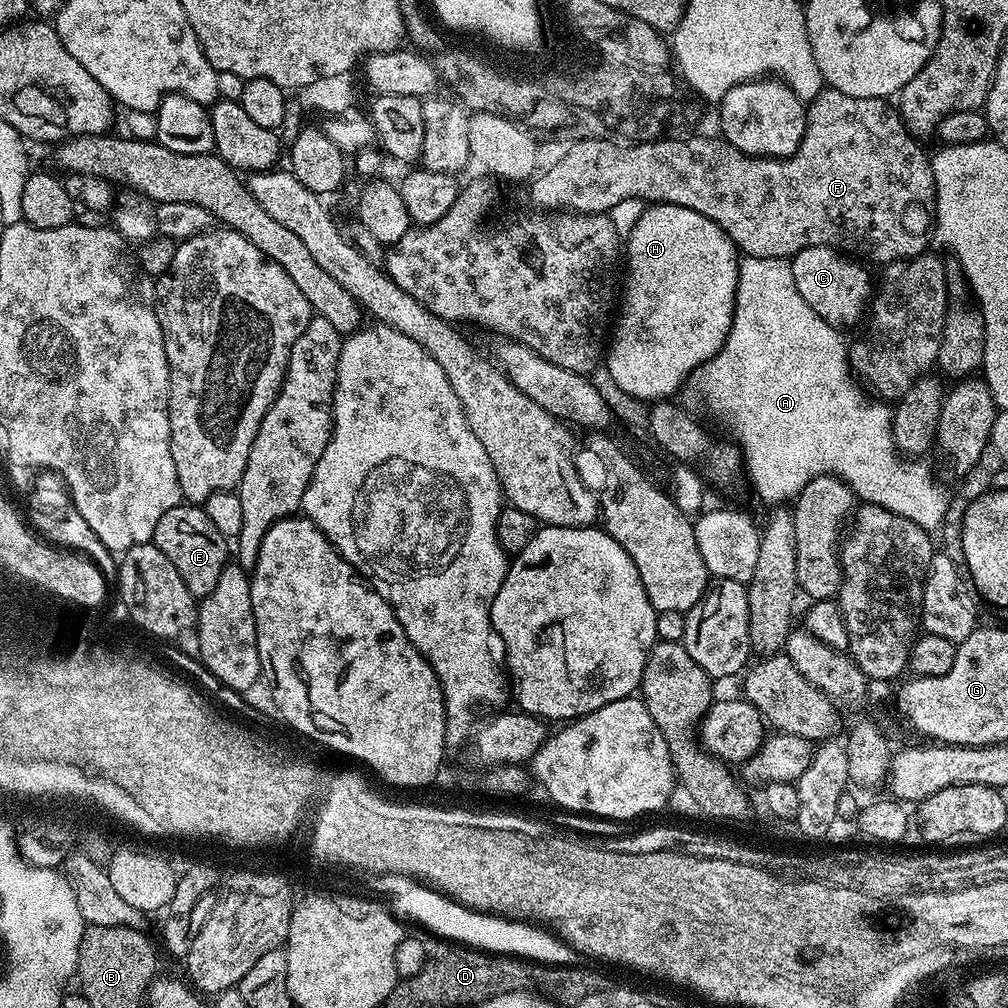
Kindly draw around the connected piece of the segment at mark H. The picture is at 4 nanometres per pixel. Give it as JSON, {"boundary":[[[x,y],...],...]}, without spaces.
{"boundary":[[[654,202],[641,211],[638,222],[626,236],[622,295],[606,348],[607,370],[626,394],[645,402],[675,397],[675,392],[685,387],[688,375],[694,369],[713,360],[724,349],[736,309],[740,261],[731,238],[710,222],[710,218],[698,214],[698,210]]]}

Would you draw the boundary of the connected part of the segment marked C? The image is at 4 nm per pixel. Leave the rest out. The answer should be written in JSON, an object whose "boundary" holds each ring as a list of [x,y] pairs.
{"boundary":[[[826,246],[803,248],[798,255],[791,257],[790,263],[798,294],[810,302],[812,309],[822,319],[841,330],[848,330],[851,324],[861,323],[866,305],[874,292],[873,281],[872,284],[868,281],[868,272],[864,269],[867,267],[863,263]]]}

